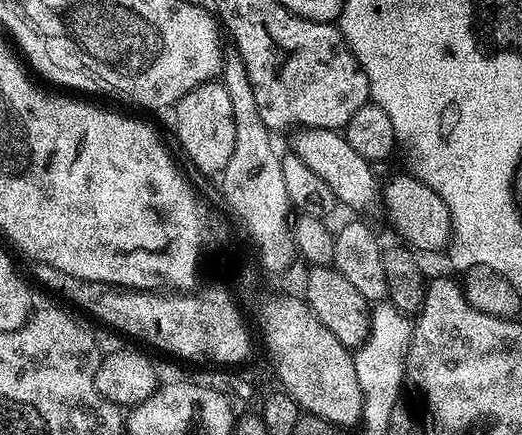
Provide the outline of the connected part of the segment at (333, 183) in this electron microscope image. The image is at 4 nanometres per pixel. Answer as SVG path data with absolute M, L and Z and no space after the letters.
M300 127L292 135L290 152L298 155L298 159L302 159L306 167L310 167L310 171L315 171L321 176L322 180L330 186L330 191L334 191L337 202L341 206L349 205L352 209L364 209L371 203L375 193L377 196L378 181L376 185L376 177L372 174L373 166L366 159L362 159L362 155L358 155L358 151L350 147L350 143L346 143L343 132L335 129Z

